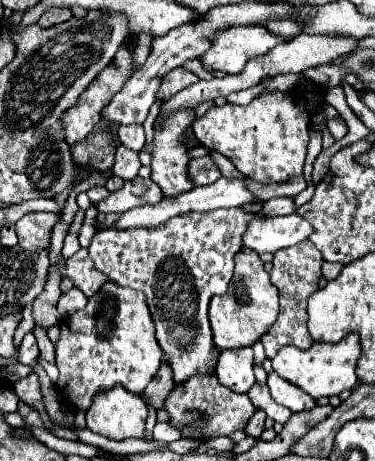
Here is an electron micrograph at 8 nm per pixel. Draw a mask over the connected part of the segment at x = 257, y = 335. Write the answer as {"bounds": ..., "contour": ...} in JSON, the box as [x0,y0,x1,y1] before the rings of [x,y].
{"bounds":[209,248,279,350],"contour":[[[243,248],[235,256],[235,274],[229,282],[229,288],[221,296],[213,296],[209,306],[209,320],[213,328],[213,342],[219,350],[227,348],[245,348],[253,346],[277,320],[279,296],[277,288],[271,284],[269,274],[263,268],[263,262],[257,252]]]}

